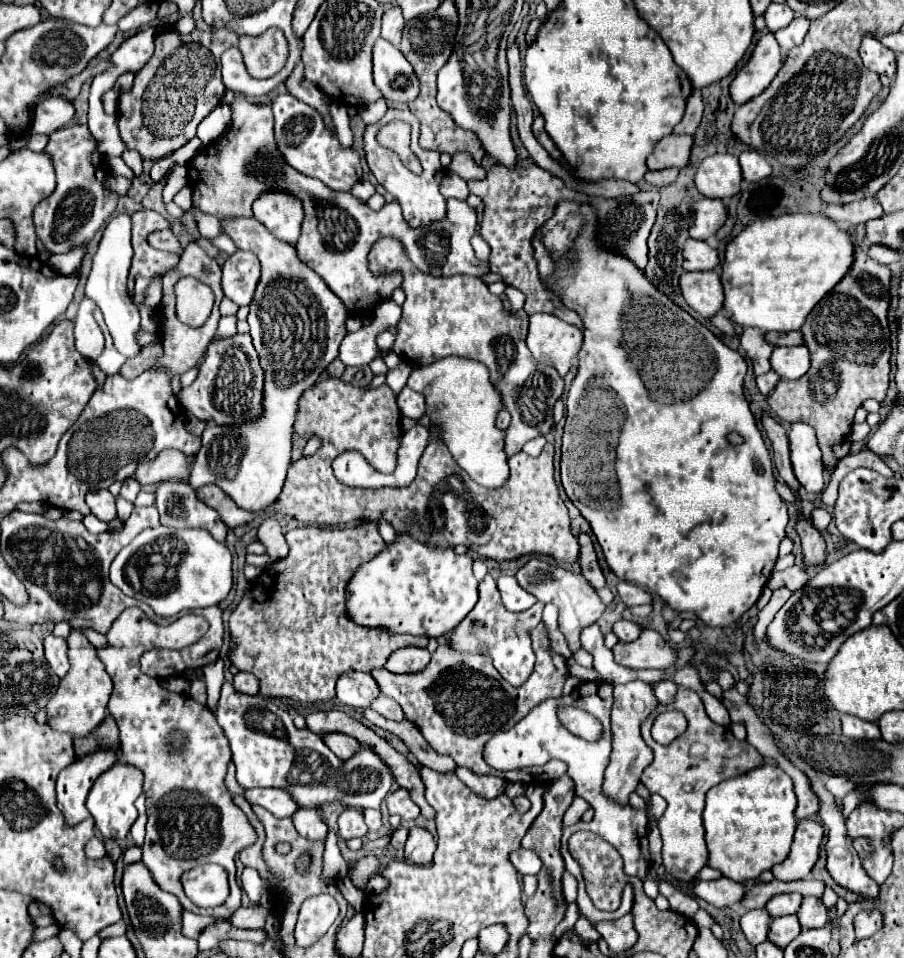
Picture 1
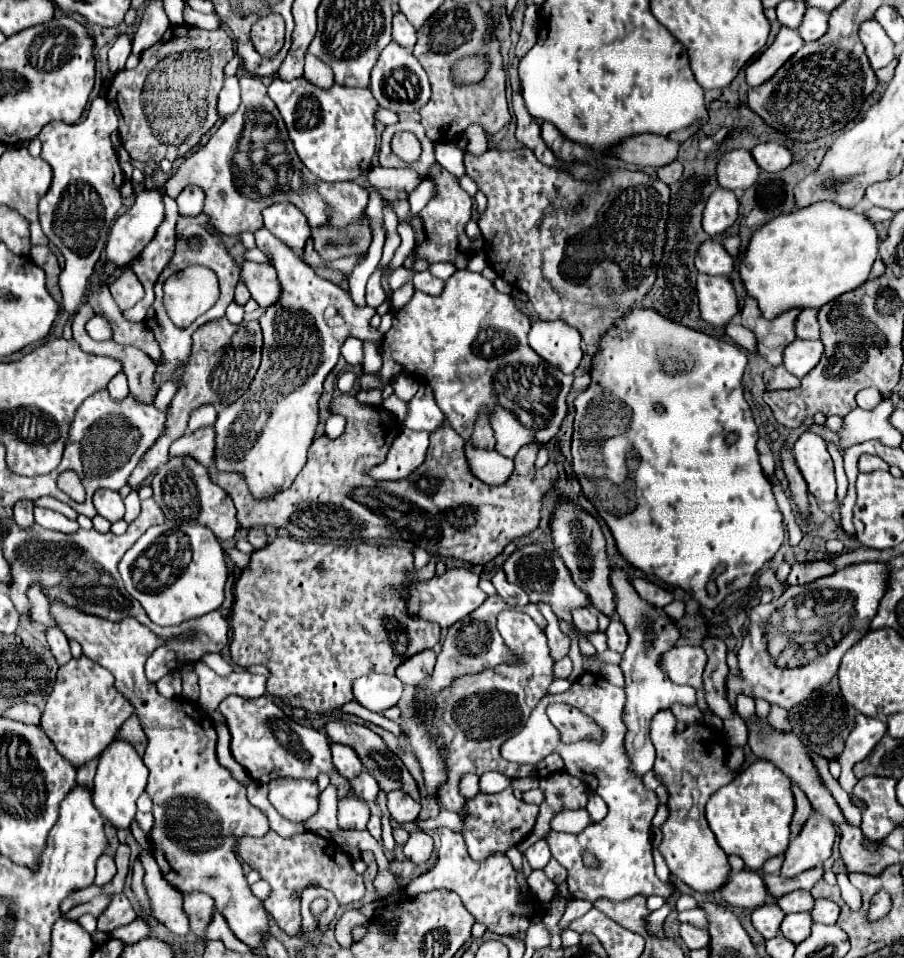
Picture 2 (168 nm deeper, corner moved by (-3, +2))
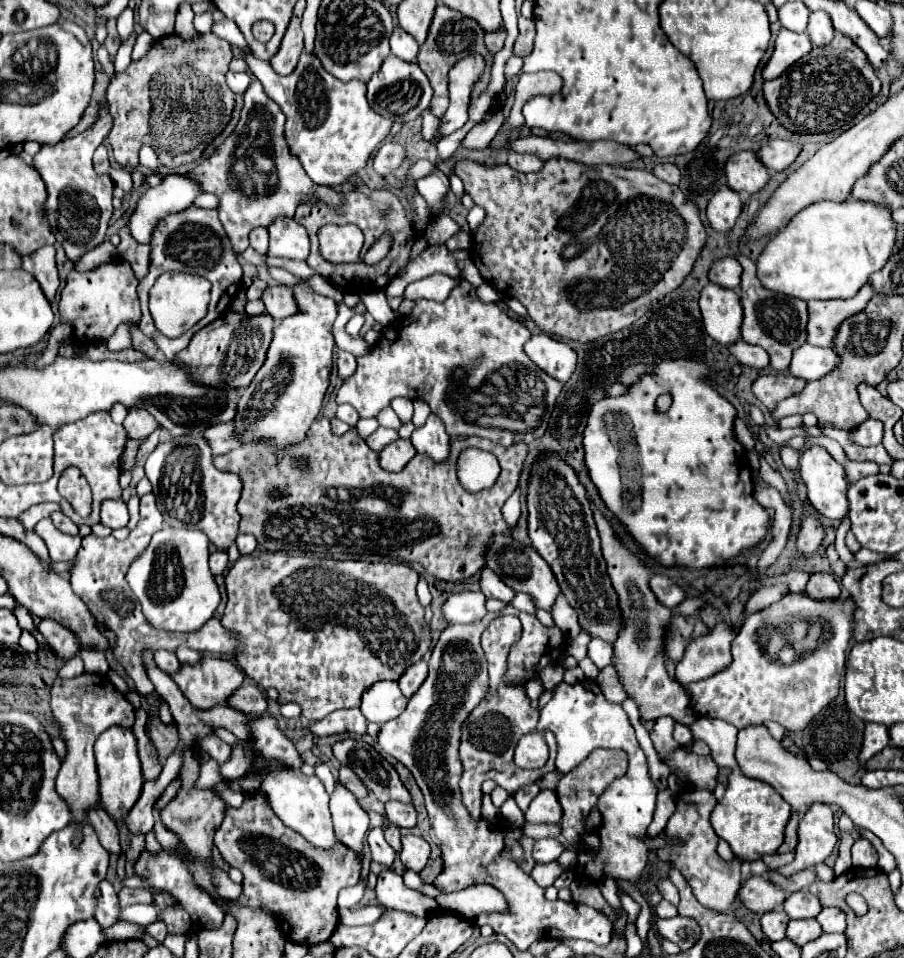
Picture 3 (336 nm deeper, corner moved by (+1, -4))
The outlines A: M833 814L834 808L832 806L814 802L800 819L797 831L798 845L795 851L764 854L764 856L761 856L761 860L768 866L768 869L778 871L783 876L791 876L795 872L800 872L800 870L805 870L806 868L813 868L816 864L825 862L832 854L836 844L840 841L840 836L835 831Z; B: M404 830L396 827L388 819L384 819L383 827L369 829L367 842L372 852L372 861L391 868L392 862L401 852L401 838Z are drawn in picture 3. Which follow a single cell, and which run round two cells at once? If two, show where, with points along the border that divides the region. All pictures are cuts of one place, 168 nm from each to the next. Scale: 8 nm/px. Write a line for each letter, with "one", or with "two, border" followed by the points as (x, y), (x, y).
A: two, border (795, 851), (793, 860), (776, 870)
B: two, border (383, 827), (382, 833), (385, 841), (396, 852)

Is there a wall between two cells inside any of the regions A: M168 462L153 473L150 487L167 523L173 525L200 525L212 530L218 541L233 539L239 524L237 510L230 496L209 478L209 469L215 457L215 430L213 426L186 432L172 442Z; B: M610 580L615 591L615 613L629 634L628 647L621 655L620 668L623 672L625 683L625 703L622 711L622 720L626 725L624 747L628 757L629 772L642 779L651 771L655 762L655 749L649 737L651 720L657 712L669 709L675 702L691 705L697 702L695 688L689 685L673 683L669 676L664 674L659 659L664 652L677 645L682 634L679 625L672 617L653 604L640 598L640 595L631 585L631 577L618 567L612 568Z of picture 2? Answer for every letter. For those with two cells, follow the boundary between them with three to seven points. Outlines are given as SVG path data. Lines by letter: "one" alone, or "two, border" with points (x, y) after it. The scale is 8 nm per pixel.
A: two, border (170, 458), (172, 456), (191, 456), (201, 465), (209, 468)
B: one

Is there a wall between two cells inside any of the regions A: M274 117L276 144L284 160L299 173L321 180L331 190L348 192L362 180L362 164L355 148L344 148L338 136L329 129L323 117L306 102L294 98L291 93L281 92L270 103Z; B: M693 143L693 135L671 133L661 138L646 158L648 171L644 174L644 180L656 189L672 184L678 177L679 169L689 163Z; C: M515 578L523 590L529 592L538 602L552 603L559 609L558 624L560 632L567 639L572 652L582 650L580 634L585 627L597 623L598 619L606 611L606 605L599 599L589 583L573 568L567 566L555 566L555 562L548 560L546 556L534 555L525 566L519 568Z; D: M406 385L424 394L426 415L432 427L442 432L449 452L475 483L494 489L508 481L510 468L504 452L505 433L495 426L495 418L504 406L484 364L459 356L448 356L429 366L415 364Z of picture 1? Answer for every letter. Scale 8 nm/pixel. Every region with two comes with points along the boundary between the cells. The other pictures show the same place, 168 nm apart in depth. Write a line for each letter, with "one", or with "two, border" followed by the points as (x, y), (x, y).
A: one
B: two, border (678, 169), (676, 167), (669, 167), (648, 171)
C: one
D: one

